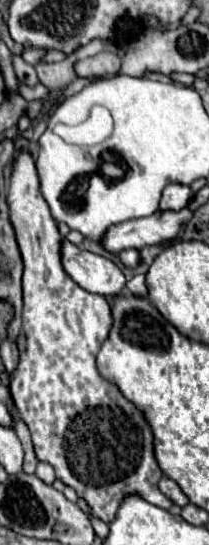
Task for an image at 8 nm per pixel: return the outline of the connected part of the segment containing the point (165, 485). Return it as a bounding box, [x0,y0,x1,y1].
[160,476,190,507]

